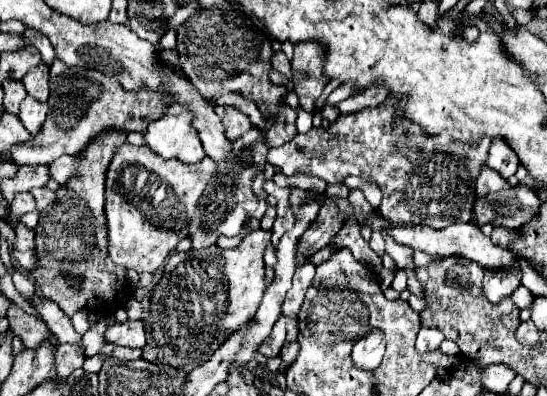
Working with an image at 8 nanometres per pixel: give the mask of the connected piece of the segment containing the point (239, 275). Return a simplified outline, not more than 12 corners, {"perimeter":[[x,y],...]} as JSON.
{"perimeter":[[272,231],[170,255],[152,291],[164,361],[204,363],[254,317]]}

